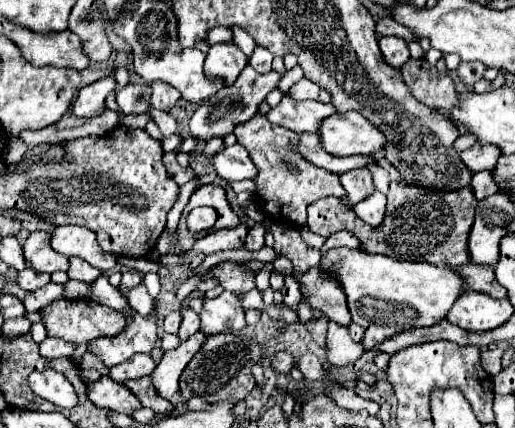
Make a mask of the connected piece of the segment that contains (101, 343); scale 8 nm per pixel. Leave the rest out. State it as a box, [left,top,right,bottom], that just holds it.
[88,310,156,366]

